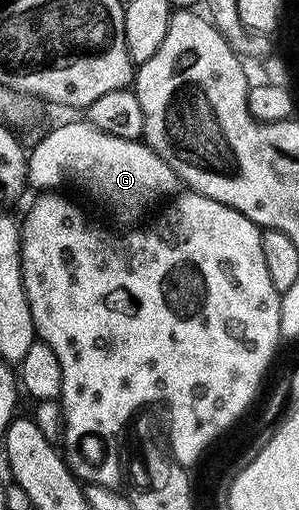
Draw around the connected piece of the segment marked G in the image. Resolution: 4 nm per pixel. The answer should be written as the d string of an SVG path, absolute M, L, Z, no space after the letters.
M87 121L81 123L61 123L53 127L28 152L28 186L37 189L61 189L64 183L74 183L85 191L90 191L97 199L102 199L121 219L140 220L145 210L156 199L164 200L178 190L179 180L171 169L171 165L163 157L159 157L141 139L124 139L111 137L111 133L103 133L103 129L95 129Z

